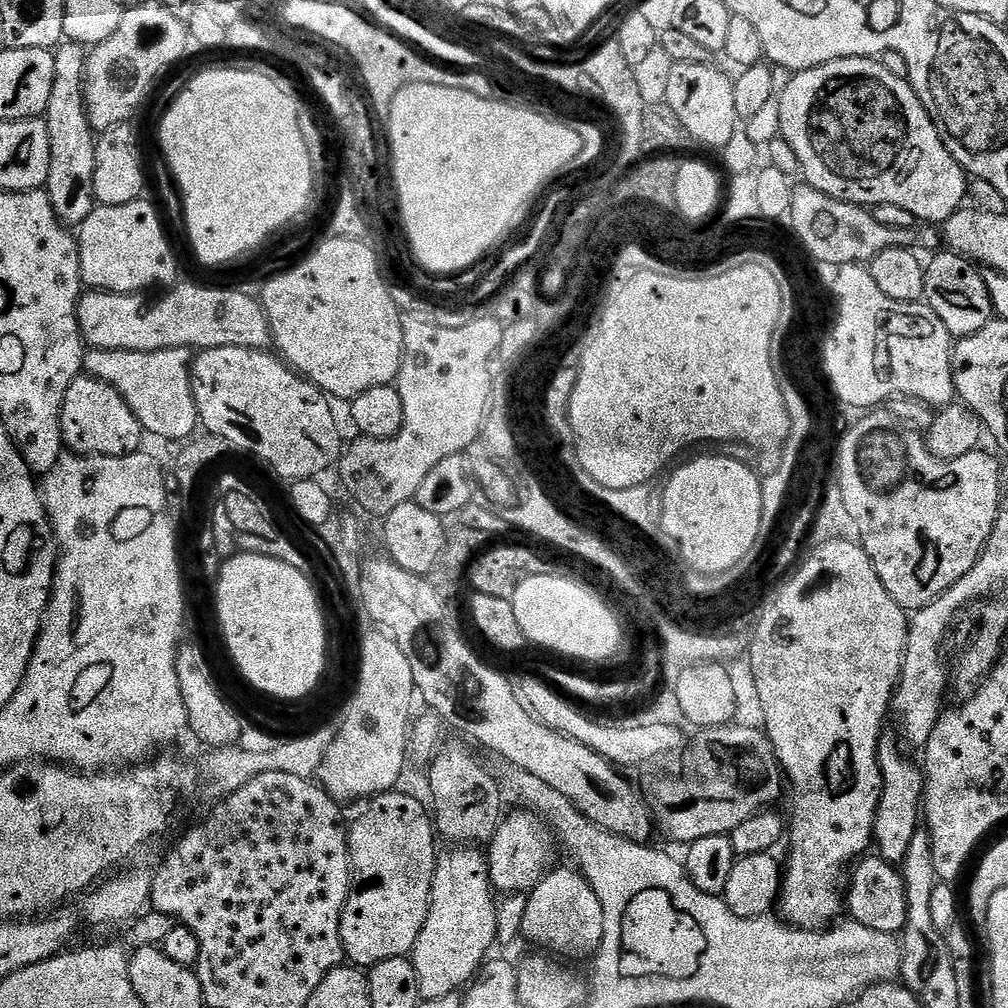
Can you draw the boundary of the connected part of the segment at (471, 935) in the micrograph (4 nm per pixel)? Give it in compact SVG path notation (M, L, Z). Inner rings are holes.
M472 846L457 848L460 848L457 852L448 852L445 856L443 853L436 861L428 917L410 953L412 965L418 974L421 1000L433 1000L460 992L485 963L492 944L497 943L498 900L494 895L485 853Z

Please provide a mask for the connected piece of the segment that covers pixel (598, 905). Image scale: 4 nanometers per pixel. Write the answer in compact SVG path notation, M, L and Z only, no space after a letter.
M575 867L554 868L531 889L524 915L523 935L529 936L534 943L549 948L544 949L549 953L561 952L564 956L591 957L599 952L604 937L602 902L583 872Z

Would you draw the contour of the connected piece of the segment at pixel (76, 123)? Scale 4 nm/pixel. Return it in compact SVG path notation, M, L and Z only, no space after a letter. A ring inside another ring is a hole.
M64 42L55 49L54 90L50 90L48 111L42 119L48 124L50 134L50 174L46 191L54 214L65 226L78 226L97 207L94 194L94 162L97 137L88 121L84 105L84 62L86 48L83 44Z

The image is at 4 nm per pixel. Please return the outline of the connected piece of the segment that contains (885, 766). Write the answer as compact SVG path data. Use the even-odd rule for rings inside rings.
M888 742L880 746L880 773L884 785L880 791L880 801L873 824L872 839L875 851L887 864L903 865L907 850L913 841L917 829L922 824L922 805L924 802L924 773L919 763L911 764L903 760L898 753L892 752Z

